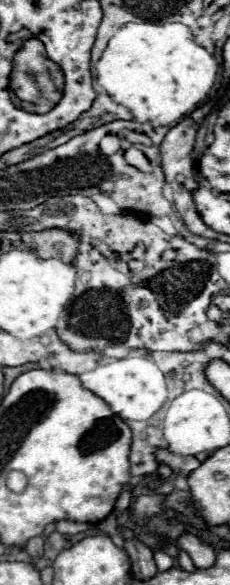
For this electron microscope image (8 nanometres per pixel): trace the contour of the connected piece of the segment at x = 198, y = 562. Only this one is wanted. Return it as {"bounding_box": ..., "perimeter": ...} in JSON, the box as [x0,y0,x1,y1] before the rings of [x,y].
{"bounding_box":[178,533,214,569],"perimeter":[[[182,533],[178,537],[178,547],[184,549],[192,557],[196,567],[200,567],[200,569],[212,567],[212,563],[214,563],[214,549],[212,549],[210,543],[202,541],[200,537],[190,535],[190,533]]]}

